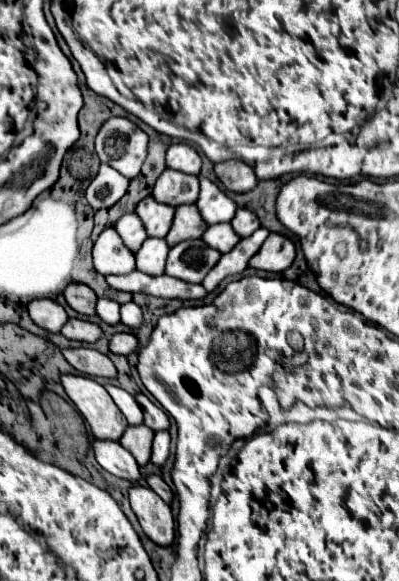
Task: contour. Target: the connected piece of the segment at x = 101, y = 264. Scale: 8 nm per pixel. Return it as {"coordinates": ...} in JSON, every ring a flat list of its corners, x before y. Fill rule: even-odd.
{"coordinates":[[105,228,93,246,93,264,103,276,127,274,135,270,135,254,121,242,113,228]]}

